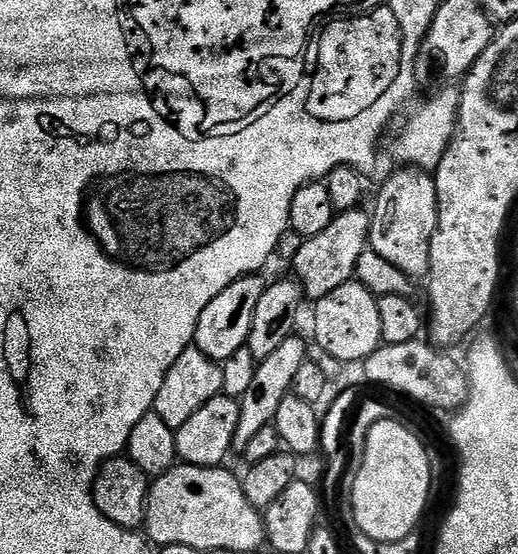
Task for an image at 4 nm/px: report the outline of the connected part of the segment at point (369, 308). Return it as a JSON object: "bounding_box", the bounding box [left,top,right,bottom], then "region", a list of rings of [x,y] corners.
{"bounding_box":[314,281,383,364],"region":[[[351,281],[332,289],[328,297],[317,300],[314,307],[314,340],[317,346],[323,347],[332,357],[339,359],[342,364],[350,363],[361,364],[364,359],[375,353],[379,346],[383,344],[382,334],[380,333],[380,305],[378,296],[370,292],[364,285],[357,281]]]}

